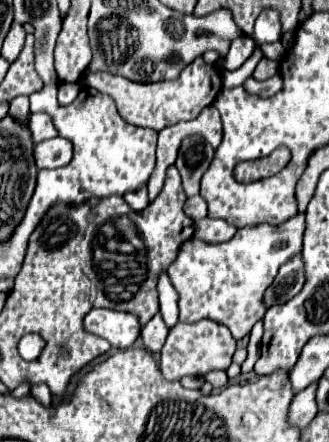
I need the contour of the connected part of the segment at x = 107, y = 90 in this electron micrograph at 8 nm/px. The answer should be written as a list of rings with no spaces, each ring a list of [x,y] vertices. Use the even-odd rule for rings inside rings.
[[[202,57],[192,61],[176,81],[160,81],[160,83],[134,83],[120,75],[106,77],[104,73],[96,73],[88,77],[88,85],[98,89],[104,95],[110,95],[118,107],[118,113],[124,121],[138,125],[138,127],[150,127],[154,131],[160,131],[172,123],[186,121],[186,105],[210,105],[214,97],[220,91],[220,85],[216,81],[216,69],[214,65],[206,65]]]

